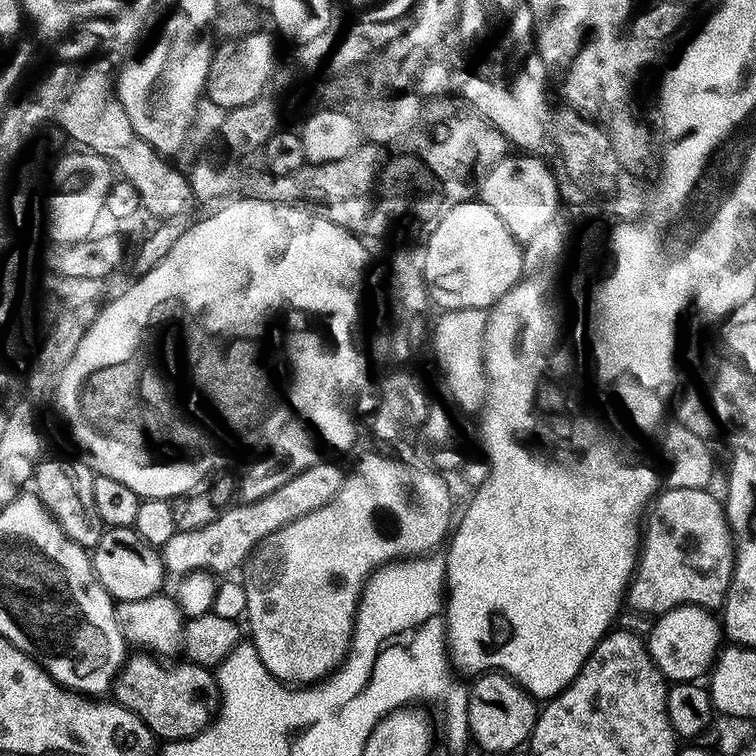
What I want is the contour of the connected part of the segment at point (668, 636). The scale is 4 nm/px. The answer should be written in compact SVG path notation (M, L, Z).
M683 604L655 617L652 633L646 636L648 655L668 682L696 682L711 669L722 647L722 624L711 611L696 604Z

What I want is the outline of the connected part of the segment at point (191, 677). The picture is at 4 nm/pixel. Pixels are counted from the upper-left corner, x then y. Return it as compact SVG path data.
M132 654L121 664L116 679L112 681L110 689L115 703L120 704L126 710L138 714L142 722L146 722L152 735L164 742L173 740L191 740L204 728L212 723L220 707L220 687L216 685L216 678L211 667L182 662L177 668L167 668L167 663L161 662L151 654Z

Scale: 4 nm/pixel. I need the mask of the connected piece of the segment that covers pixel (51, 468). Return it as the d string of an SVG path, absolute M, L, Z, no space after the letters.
M60 456L53 460L41 459L34 473L34 494L73 542L91 550L100 541L102 531L102 523L95 510L94 482L97 473L91 463L80 460L63 460Z

